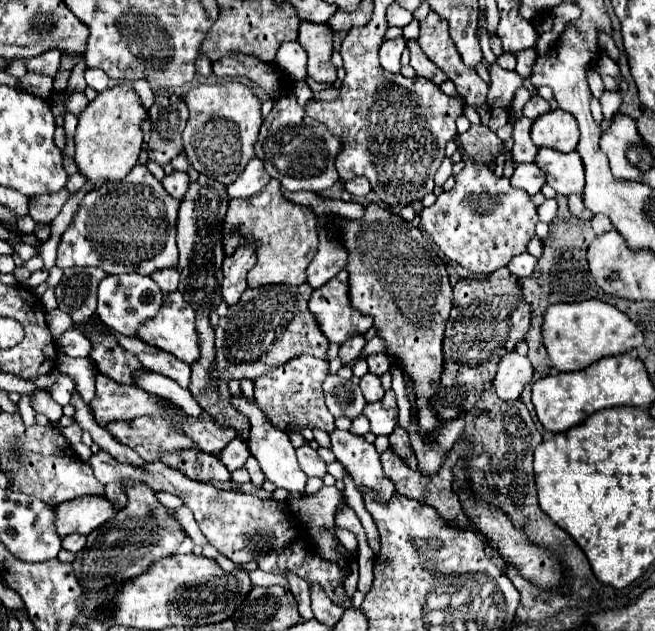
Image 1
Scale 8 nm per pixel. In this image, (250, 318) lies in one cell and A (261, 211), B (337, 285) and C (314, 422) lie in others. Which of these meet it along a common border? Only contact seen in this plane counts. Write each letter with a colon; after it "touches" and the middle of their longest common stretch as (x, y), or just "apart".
A: touches (277, 283)
B: touches (317, 319)
C: touches (290, 360)

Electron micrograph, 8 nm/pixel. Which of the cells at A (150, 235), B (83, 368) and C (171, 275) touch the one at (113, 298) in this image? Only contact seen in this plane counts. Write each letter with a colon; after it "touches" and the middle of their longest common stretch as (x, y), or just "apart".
A: touches (128, 273)
B: apart
C: touches (157, 284)

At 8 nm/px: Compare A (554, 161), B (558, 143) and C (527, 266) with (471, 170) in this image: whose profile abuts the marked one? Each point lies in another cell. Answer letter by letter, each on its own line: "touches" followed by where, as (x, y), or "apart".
A: apart
B: apart
C: touches (515, 256)

